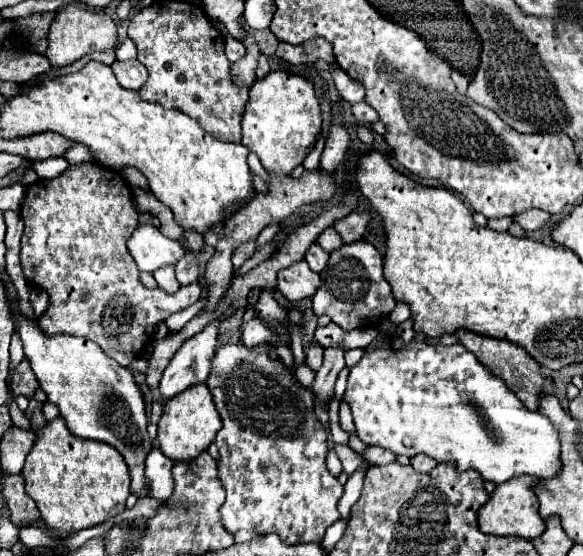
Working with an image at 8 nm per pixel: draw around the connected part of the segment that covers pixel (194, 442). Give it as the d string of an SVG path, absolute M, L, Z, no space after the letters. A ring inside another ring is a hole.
M204 383L194 385L170 401L164 403L164 413L158 421L158 435L156 443L158 449L172 461L186 461L198 457L202 451L208 449L208 445L214 441L216 431L220 429L220 415L216 411L216 405L212 401L212 395Z

